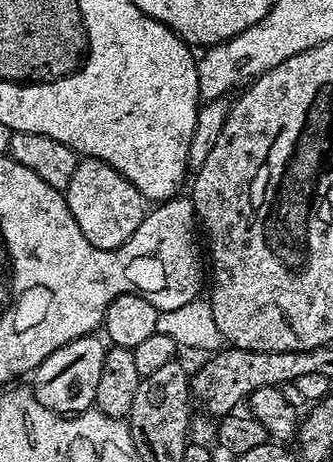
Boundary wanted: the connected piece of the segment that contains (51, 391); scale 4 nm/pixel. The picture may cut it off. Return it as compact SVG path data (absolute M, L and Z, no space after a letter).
M95 334L82 336L61 346L61 350L53 350L53 354L49 354L49 358L45 358L45 362L35 369L33 391L41 406L60 414L74 414L88 411L94 405L97 382L101 378L101 366L107 353L104 341L99 341L97 337Z

